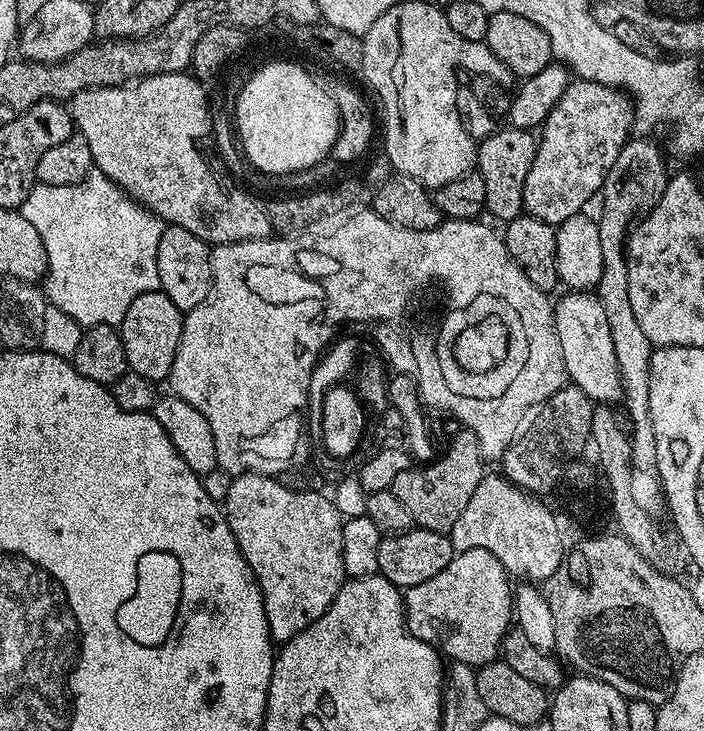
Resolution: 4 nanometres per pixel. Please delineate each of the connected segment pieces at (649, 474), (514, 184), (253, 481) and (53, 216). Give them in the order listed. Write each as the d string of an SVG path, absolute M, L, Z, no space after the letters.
M629 139L627 144L622 146L618 158L614 158L614 166L604 179L602 197L604 201L600 204L600 216L598 215L598 233L602 244L602 276L594 291L600 297L602 307L606 313L606 323L610 326L610 335L614 341L614 354L618 358L618 370L620 371L620 381L624 391L623 407L628 407L628 416L632 419L630 427L630 439L632 441L632 493L638 501L638 506L649 510L656 510L661 507L664 487L660 481L660 471L658 470L658 446L654 438L654 426L650 418L650 358L654 351L654 345L646 338L642 326L638 323L637 316L634 315L634 306L630 306L630 274L628 273L628 253L626 245L628 233L632 231L634 225L641 218L647 217L649 213L657 207L656 204L665 199L668 190L670 171L664 165L664 156L660 153L660 148L652 140Z
M497 127L481 139L476 149L476 168L485 187L484 208L499 222L513 220L524 212L526 174L530 174L538 143L537 137L527 128L503 127Z
M243 472L232 477L229 493L222 503L224 517L246 558L250 570L256 576L264 609L268 619L268 632L273 641L283 642L302 634L310 622L322 618L334 602L338 590L345 582L342 562L342 530L344 520L333 501L316 490L289 488L283 479L262 472Z
M93 170L85 180L74 186L37 183L18 210L26 222L30 222L30 226L42 234L42 246L48 256L48 270L42 287L49 305L70 314L70 318L79 322L81 327L117 327L138 294L159 291L158 243L166 225L160 217L149 212L143 204L136 203L127 192L102 173Z

